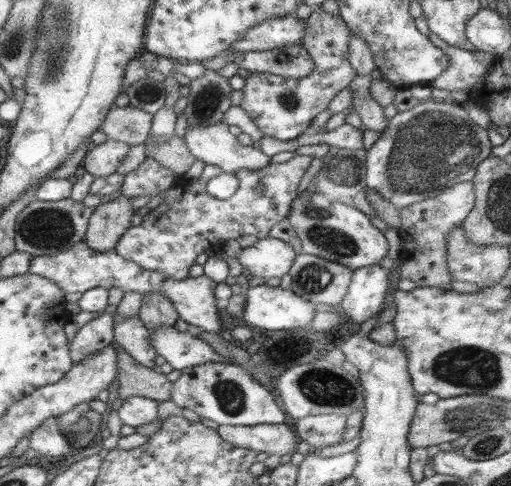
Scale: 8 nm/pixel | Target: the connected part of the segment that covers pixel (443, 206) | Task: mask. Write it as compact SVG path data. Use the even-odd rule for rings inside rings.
M471 181L458 182L453 186L440 191L433 198L426 198L419 202L414 202L409 206L399 209L400 226L397 228L400 237L403 240L403 250L399 256L400 278L409 278L415 283L416 287L437 287L442 289L451 289L449 269L446 265L447 247L445 247L445 237L447 231L453 227L461 225L467 213L474 205L474 186Z

